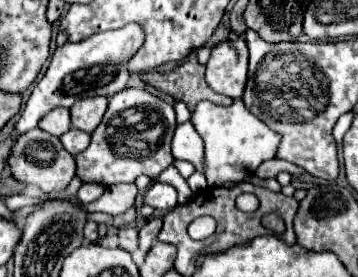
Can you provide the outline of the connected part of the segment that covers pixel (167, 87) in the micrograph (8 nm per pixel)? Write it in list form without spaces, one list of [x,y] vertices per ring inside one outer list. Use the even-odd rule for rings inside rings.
[[[192,53],[178,69],[172,73],[160,75],[160,73],[144,73],[142,79],[158,87],[160,91],[172,95],[174,99],[182,99],[190,111],[196,109],[200,101],[212,101],[216,105],[232,105],[230,97],[214,93],[205,81],[205,65],[196,61],[196,55]]]

